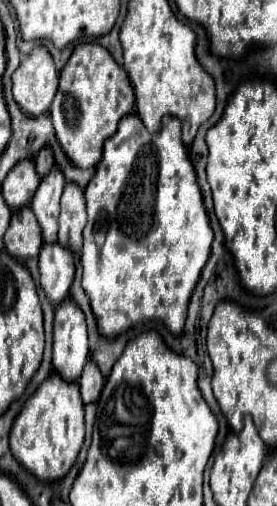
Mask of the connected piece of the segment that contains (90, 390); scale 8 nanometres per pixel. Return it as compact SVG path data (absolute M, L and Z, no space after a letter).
M94 361L86 363L78 383L80 383L80 393L82 393L84 403L92 403L100 397L100 391L104 387L104 377L102 377L98 365L94 365Z

